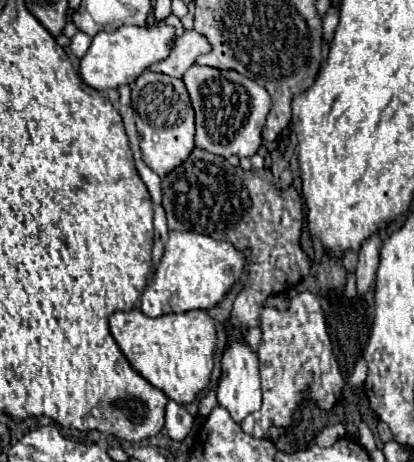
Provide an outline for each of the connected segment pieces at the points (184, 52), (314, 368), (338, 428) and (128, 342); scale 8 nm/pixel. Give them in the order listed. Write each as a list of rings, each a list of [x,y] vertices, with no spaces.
[[[188,30],[172,42],[168,58],[152,64],[148,70],[182,78],[182,74],[194,64],[196,56],[204,52],[208,52],[208,40],[204,40],[204,36],[194,30]]]
[[[302,292],[294,296],[288,310],[284,312],[273,307],[263,307],[260,320],[262,340],[256,354],[260,362],[258,368],[262,380],[262,406],[240,426],[244,432],[256,438],[266,438],[270,426],[284,426],[288,424],[288,420],[292,420],[292,412],[296,412],[298,404],[306,398],[304,392],[308,392],[308,398],[316,404],[330,408],[340,398],[344,380],[332,354],[332,344],[326,332],[320,302],[314,294]]]
[[[344,424],[328,426],[328,428],[324,428],[324,430],[320,432],[320,436],[316,438],[316,444],[318,444],[318,446],[332,446],[332,444],[334,444],[338,438],[342,438],[342,436],[346,436]]]
[[[138,308],[110,316],[110,332],[132,368],[178,404],[192,402],[210,382],[216,348],[216,326],[204,310],[148,318]]]

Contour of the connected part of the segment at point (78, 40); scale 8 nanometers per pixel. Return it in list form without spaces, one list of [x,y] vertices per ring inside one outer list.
[[[76,32],[72,38],[70,38],[70,50],[72,54],[76,54],[78,58],[84,56],[84,52],[88,50],[88,44],[90,44],[90,36],[84,36],[84,32]]]

